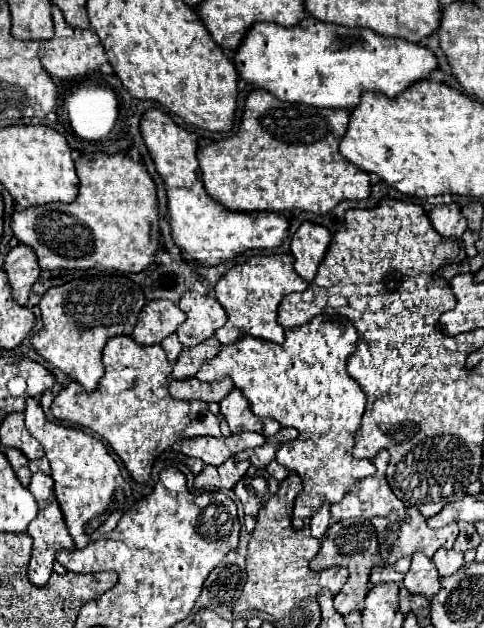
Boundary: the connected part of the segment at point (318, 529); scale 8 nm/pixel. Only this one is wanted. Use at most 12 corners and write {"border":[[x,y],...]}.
{"border":[[330,504],[312,516],[310,532],[322,538],[330,526]]}

